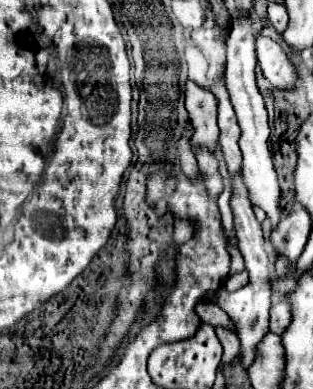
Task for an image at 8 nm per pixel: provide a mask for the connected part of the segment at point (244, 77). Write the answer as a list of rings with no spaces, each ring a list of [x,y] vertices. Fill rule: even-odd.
[[[239,18],[231,20],[231,32],[225,40],[227,44],[227,72],[225,72],[225,86],[231,96],[231,104],[237,112],[239,128],[241,128],[241,140],[239,148],[243,154],[243,180],[249,190],[249,200],[253,206],[259,206],[269,222],[271,228],[277,228],[279,216],[281,216],[281,188],[277,182],[277,172],[273,168],[273,154],[269,148],[269,126],[267,126],[267,108],[263,102],[263,96],[255,82],[255,40],[251,30],[251,18]]]

